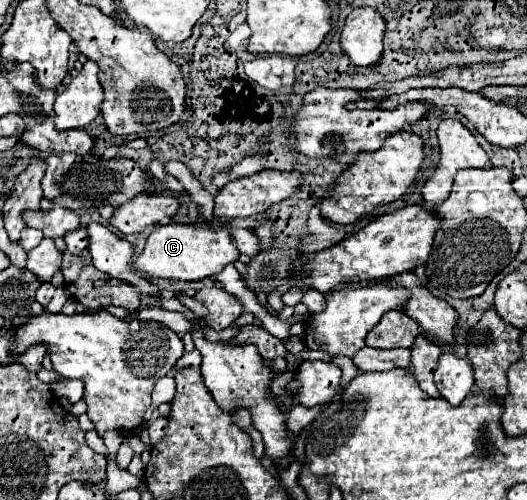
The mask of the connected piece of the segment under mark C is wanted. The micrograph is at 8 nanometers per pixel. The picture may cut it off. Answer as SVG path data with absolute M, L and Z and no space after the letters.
M165 223L157 225L149 235L143 253L139 253L133 261L133 267L147 277L161 279L179 279L179 281L199 281L219 273L227 263L237 261L239 251L231 243L231 235L223 227L201 229L195 225L183 223Z

